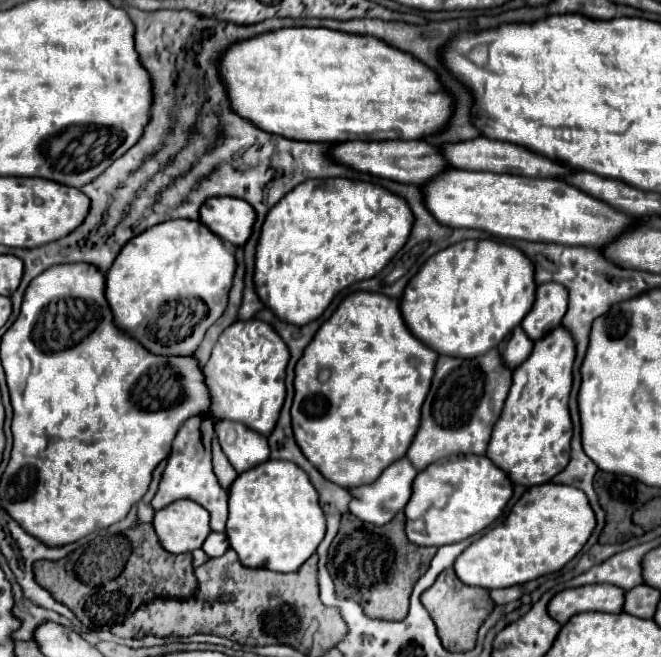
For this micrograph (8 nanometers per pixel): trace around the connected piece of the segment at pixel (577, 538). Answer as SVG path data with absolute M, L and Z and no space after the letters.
M558 483L536 485L520 497L502 525L490 529L482 539L476 539L456 559L454 571L462 583L484 589L522 585L560 571L584 547L594 527L596 517L584 491Z

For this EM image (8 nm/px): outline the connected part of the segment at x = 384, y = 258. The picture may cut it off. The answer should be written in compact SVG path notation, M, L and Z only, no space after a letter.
M350 179L304 181L296 191L290 191L276 207L272 207L262 225L254 269L256 293L282 321L306 325L326 311L338 291L356 281L378 275L408 241L412 223L414 215L408 203L376 183Z

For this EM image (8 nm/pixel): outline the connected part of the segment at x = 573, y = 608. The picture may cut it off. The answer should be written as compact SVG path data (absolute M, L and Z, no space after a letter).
M608 583L584 585L556 593L548 605L548 611L550 617L554 617L558 623L564 625L570 617L584 611L604 611L604 613L622 611L624 595L626 595L624 589Z

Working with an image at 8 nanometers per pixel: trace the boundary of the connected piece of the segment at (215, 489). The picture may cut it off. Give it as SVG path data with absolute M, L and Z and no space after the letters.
M196 415L190 417L178 431L174 443L172 443L172 453L168 457L158 493L152 501L152 507L164 509L166 505L170 505L172 501L178 499L190 499L196 501L200 505L204 505L204 509L210 511L210 527L212 531L224 531L226 519L228 519L228 495L226 491L218 485L218 479L212 471L212 449L210 449L210 441L212 441L212 425L206 427L206 421L210 421L206 415Z

